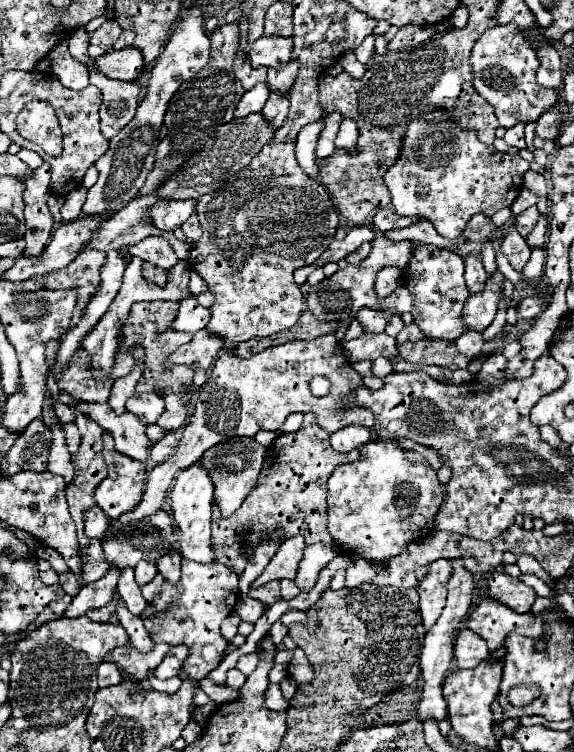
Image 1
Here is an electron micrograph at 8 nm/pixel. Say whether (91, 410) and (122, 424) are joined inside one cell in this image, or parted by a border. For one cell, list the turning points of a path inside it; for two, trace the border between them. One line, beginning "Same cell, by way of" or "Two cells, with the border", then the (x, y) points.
Same cell, by way of (107, 419)

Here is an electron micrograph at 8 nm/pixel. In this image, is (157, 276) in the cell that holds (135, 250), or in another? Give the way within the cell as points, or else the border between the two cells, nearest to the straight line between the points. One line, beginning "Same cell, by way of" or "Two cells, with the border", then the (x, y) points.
Two cells, with the border (143, 262), (151, 261), (152, 263), (155, 263), (156, 265), (159, 265), (160, 267), (163, 267), (164, 269), (168, 270)

